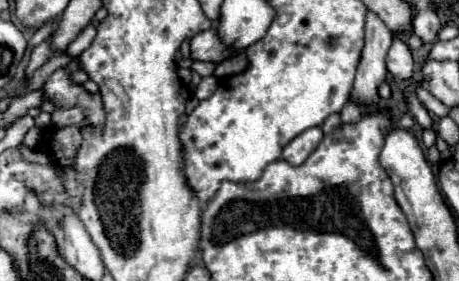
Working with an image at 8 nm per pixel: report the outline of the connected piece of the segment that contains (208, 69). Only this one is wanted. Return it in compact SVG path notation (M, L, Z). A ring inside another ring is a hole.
M194 61L190 69L197 72L201 77L210 76L214 73L217 64L213 62Z

